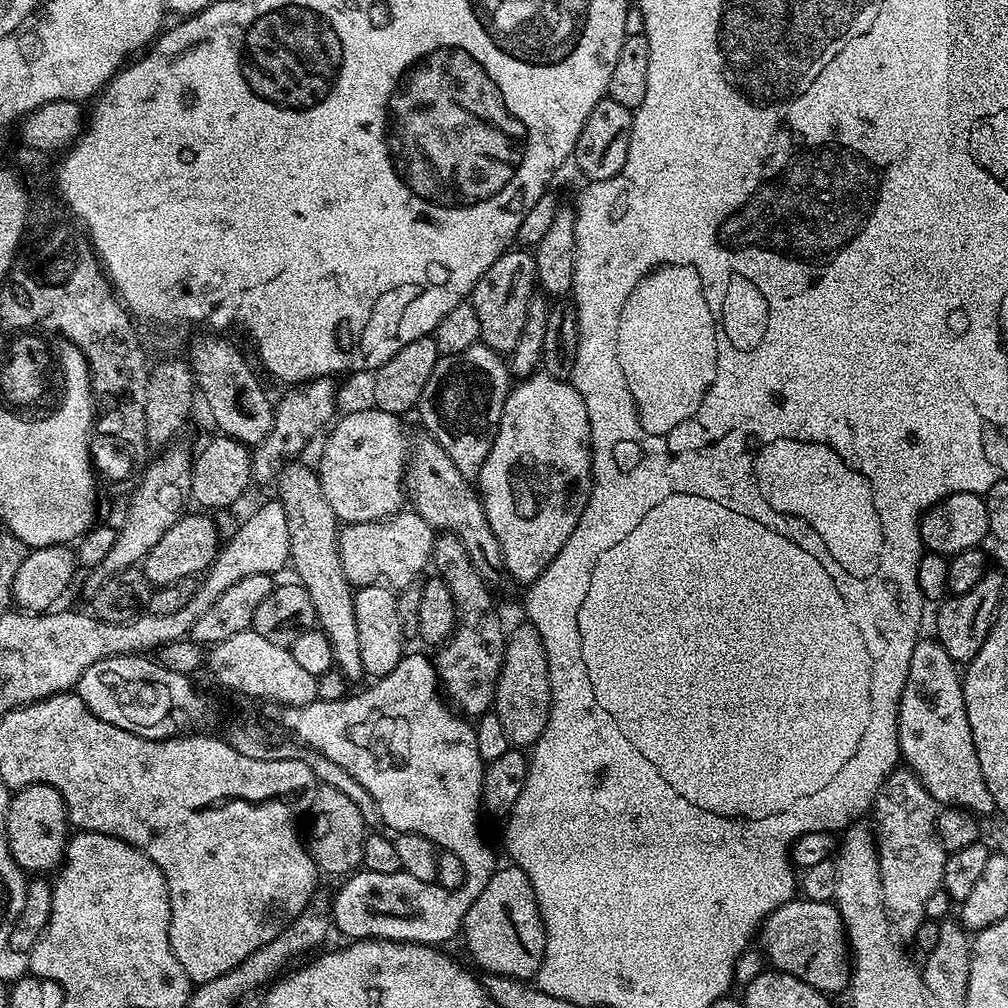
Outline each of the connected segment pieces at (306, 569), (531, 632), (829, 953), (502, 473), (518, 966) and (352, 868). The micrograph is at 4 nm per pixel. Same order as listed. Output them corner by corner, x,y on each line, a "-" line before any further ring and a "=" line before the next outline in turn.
301,462
284,465
274,481
275,495
284,507
290,534
291,567
296,567
295,579
303,584
314,601
316,623
326,634
332,651
332,662
349,682
364,676
362,653
358,647
358,626
354,618
354,588
342,570
340,528
326,494
322,494
320,477
=
521,622
516,629
507,633
504,642
502,670
496,683
494,711
498,722
506,729
509,745
535,745
536,739
546,730
546,722
552,709
552,687
548,673
546,646
542,646
542,634
533,624
=
793,898
787,900
782,906
778,906
778,910
774,910
770,915
764,919
763,924
759,925
758,928
758,944
762,949
764,956
766,957
767,963
771,965
777,972
785,972
790,974
794,978
798,978
802,982
806,982
810,986
814,986
819,992
825,994
833,994
832,992
840,992
849,987
850,977
852,974
852,966
850,963
850,949
848,946
848,938
844,935
844,924
840,920
840,911
836,909
835,903
832,902
814,902
813,900
805,900
803,898
=
540,370
531,376
523,377
517,384
520,385
517,388
515,385
509,391
502,410
500,425
494,438
494,446
490,446
490,454
486,454
486,462
482,462
482,470
478,477
478,495
484,501
484,513
490,522
490,530
494,530
494,538
498,538
498,546
502,550
504,559
505,573
511,579
513,576
514,579
521,580
521,585
527,586
539,578
542,570
546,570
546,566
550,566
550,562
554,562
558,550
562,550
562,546
566,546
566,538
570,538
570,534
574,534
574,526
578,526
582,510
592,493
592,435
586,414
586,402
582,402
578,390
568,380
559,380
=
497,867
490,882
486,882
486,890
474,898
465,916
462,938
468,943
469,954
485,968
485,973
531,981
542,966
546,950
544,923
530,878
520,868
507,867
=
320,784
310,809
311,820
312,825
306,828
306,847
317,869
323,875
325,872
328,876
339,878
355,873
362,865
362,846
366,835
366,825
362,814
358,814
358,806
354,806
342,790

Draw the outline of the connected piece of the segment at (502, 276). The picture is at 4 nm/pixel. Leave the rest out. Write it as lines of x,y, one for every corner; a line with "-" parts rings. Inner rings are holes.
528,250
504,252
498,262
494,262
494,266
490,266
490,270
478,278
470,297
474,314
478,314
480,343
493,348
495,352
510,354
514,346
518,346
522,326
526,326
526,310
536,287
535,255

